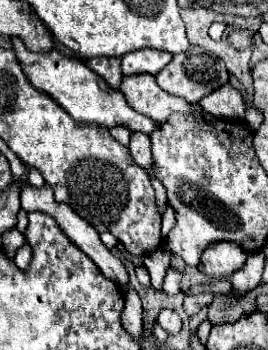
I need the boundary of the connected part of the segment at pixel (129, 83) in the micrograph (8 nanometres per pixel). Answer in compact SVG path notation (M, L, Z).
M134 74L122 78L120 92L126 96L128 106L136 112L152 118L154 122L164 122L172 112L190 114L192 108L186 100L180 100L164 92L152 74Z

